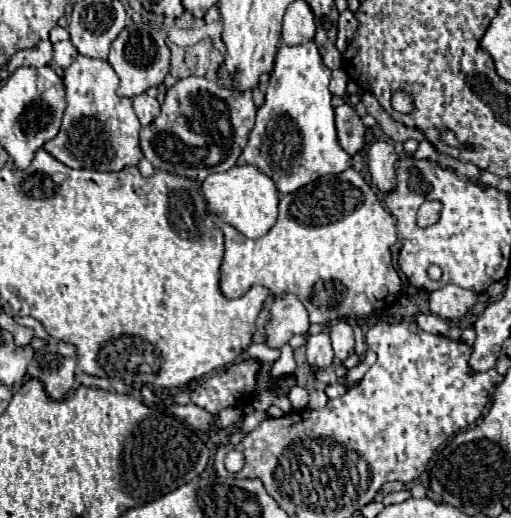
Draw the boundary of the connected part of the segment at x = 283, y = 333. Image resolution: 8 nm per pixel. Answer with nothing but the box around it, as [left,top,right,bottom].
[265,295,309,347]

